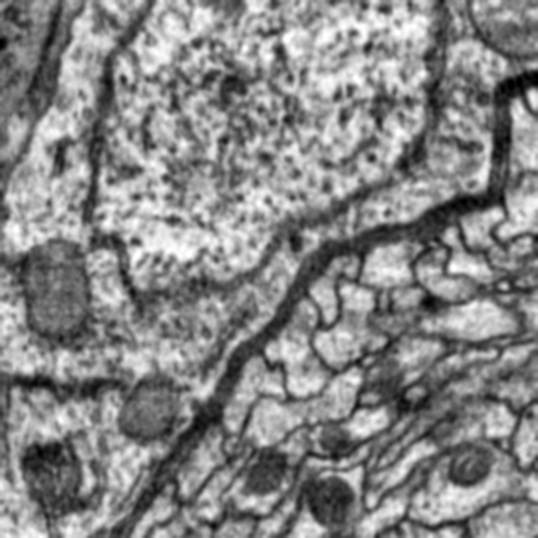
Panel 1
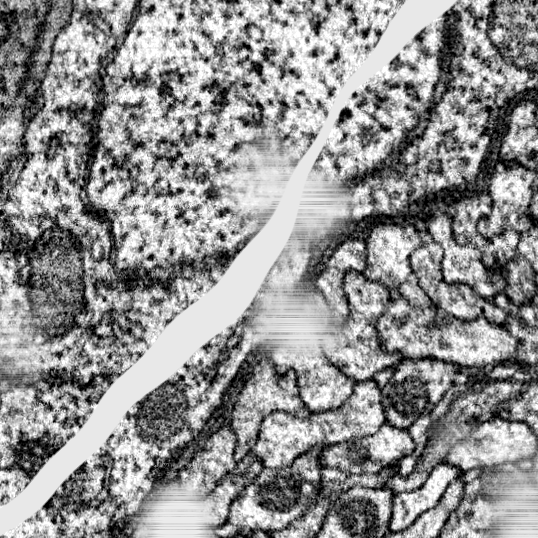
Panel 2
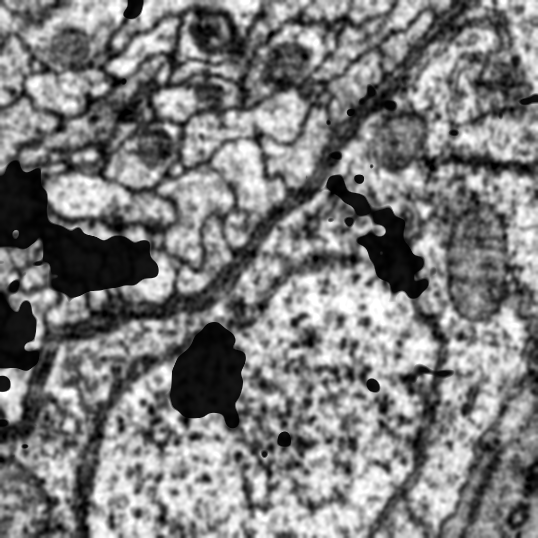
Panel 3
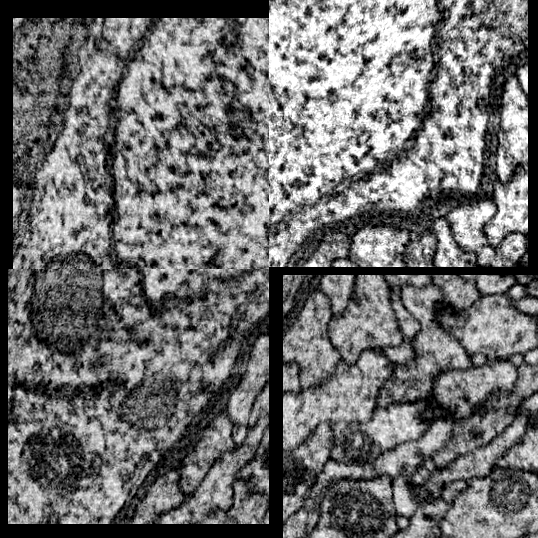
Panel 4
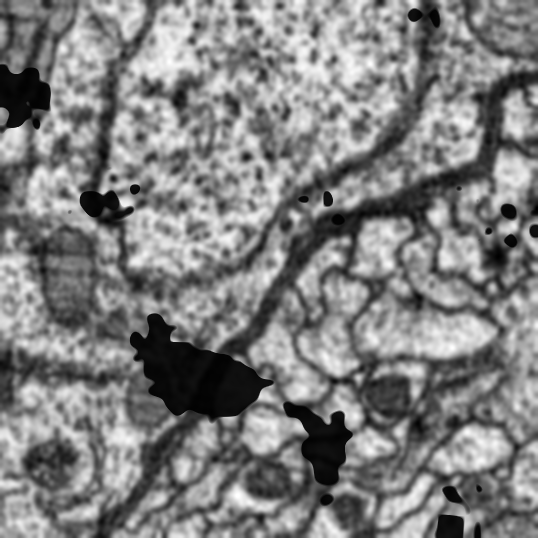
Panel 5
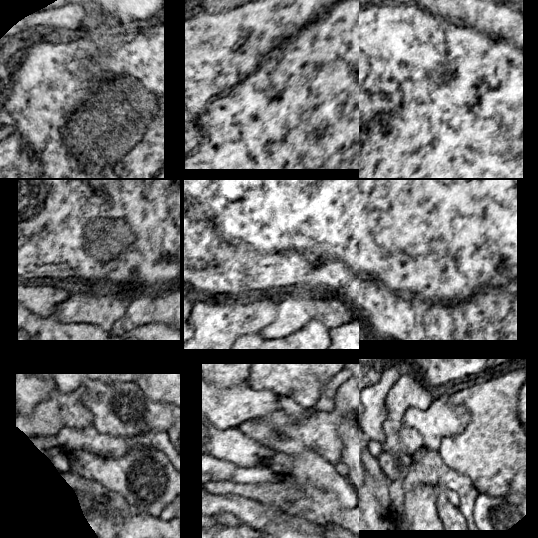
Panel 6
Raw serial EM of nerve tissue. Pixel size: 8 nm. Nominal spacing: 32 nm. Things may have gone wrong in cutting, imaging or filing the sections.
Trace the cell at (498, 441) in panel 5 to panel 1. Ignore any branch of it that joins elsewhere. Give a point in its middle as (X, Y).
(487, 419)

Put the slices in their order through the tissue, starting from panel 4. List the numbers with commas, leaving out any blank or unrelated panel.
4, 6, 1, 3, 2, 5

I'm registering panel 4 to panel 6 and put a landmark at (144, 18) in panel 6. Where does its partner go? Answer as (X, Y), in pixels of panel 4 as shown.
(21, 208)

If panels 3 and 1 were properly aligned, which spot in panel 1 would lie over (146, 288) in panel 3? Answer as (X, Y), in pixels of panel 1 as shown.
(394, 251)

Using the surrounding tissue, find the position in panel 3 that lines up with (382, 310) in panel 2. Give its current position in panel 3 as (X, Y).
(170, 230)

